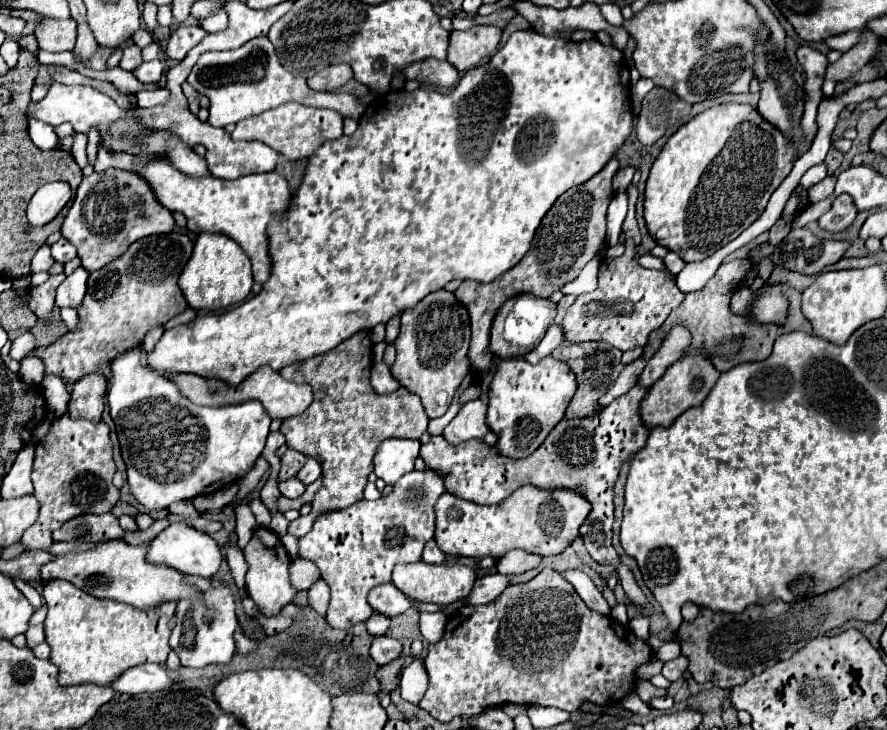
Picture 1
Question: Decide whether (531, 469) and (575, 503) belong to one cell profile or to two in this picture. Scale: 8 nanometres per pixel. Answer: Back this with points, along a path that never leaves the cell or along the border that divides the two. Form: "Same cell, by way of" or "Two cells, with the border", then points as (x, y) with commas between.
Two cells, with the border (505, 499), (511, 496), (515, 490), (527, 484), (544, 489), (570, 488), (578, 490), (587, 498), (592, 506), (591, 513), (581, 526), (580, 535)

